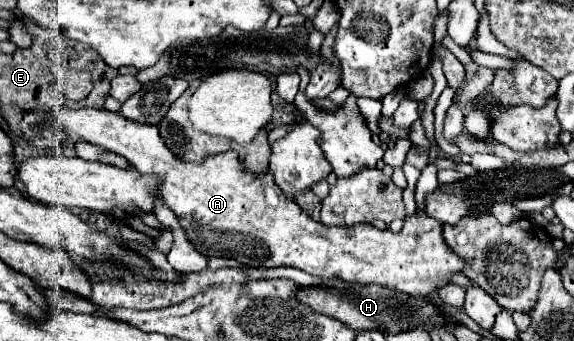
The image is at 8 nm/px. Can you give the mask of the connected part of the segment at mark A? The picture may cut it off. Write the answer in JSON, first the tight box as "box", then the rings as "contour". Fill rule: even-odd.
{"box":[53,107,465,297],"contour":[[[63,107],[55,111],[53,117],[63,127],[65,135],[71,141],[83,139],[83,141],[95,143],[107,151],[113,151],[125,157],[139,173],[159,175],[163,179],[161,183],[163,203],[179,219],[179,225],[185,231],[189,243],[205,257],[229,257],[247,267],[287,265],[287,267],[297,267],[309,275],[323,277],[323,279],[339,277],[349,283],[361,283],[361,285],[375,283],[375,285],[383,285],[383,287],[389,287],[407,295],[415,295],[415,297],[435,293],[441,285],[449,281],[453,273],[459,273],[465,267],[463,259],[459,259],[443,243],[441,223],[427,217],[425,213],[417,211],[411,217],[405,217],[405,225],[399,233],[393,233],[389,229],[379,231],[369,223],[351,225],[351,227],[337,227],[337,225],[327,227],[321,221],[315,221],[307,211],[303,211],[289,195],[279,191],[271,173],[251,175],[251,171],[247,171],[241,165],[235,151],[209,155],[201,163],[189,163],[173,155],[173,151],[161,139],[157,127],[151,127],[145,123],[131,123],[129,119],[123,119],[123,115],[119,113],[111,113],[105,109],[99,111],[93,107],[83,107],[79,111],[71,111]]]}

